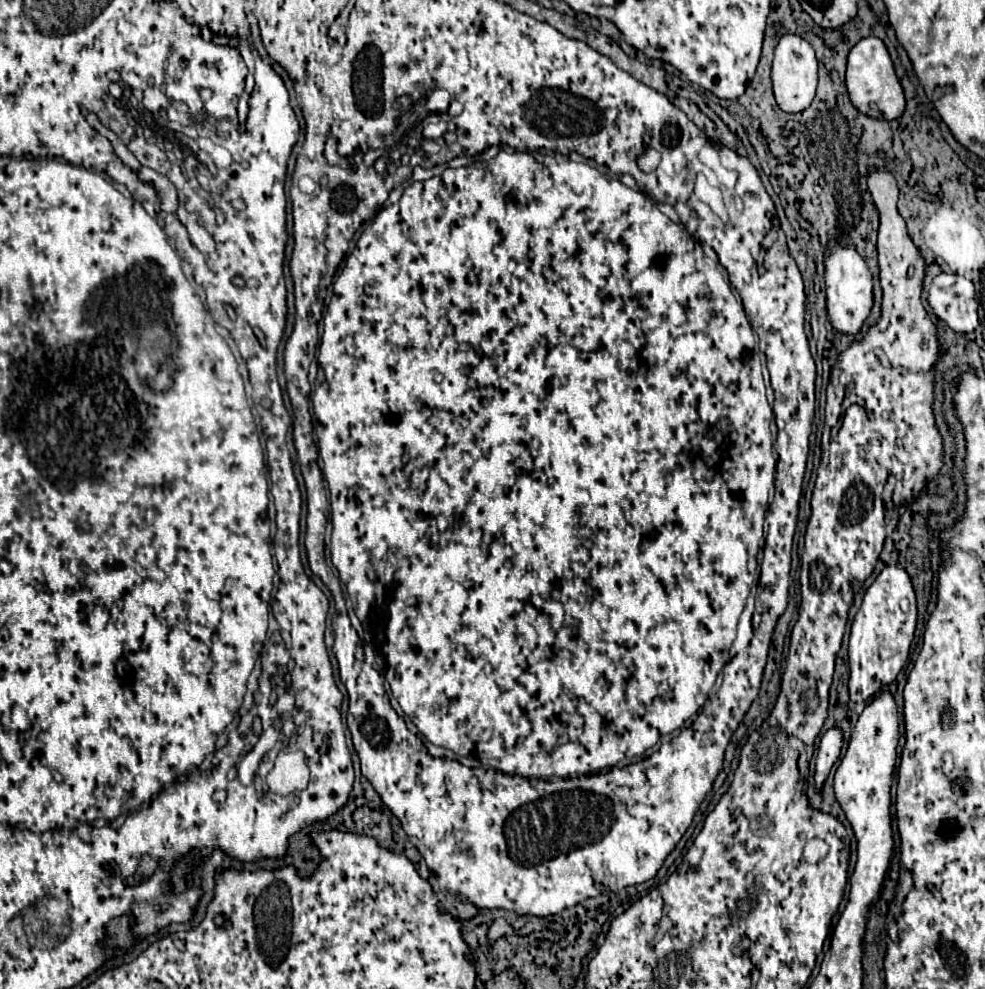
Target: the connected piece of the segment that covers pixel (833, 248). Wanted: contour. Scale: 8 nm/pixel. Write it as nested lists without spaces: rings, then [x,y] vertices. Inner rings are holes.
[[[831,243],[825,255],[825,287],[827,287],[827,315],[835,331],[843,335],[861,333],[865,321],[871,315],[873,307],[873,283],[871,273],[859,253],[851,247],[841,247]]]

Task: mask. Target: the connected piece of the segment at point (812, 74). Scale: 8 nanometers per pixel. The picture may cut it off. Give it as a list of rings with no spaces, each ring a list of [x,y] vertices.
[[[783,35],[775,49],[771,79],[773,79],[773,91],[775,91],[777,105],[783,111],[799,113],[807,109],[817,89],[817,59],[815,59],[813,47],[799,35]]]

